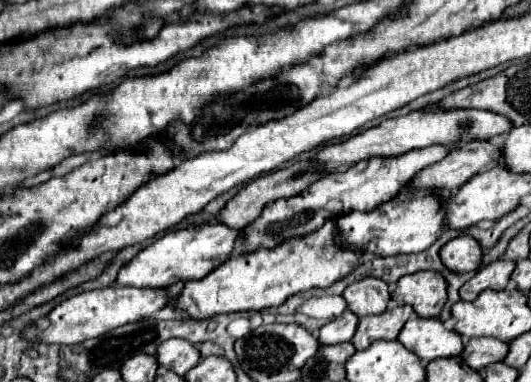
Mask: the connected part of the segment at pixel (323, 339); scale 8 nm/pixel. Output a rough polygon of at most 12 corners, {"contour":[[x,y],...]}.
{"contour":[[345,310],[319,330],[319,342],[349,342],[359,318]]}

